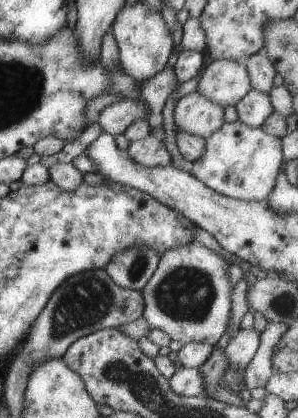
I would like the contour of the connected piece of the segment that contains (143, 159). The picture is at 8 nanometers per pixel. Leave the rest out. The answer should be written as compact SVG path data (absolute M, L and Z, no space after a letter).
M150 134L137 141L129 142L126 152L134 162L145 167L165 167L171 164L164 143Z

